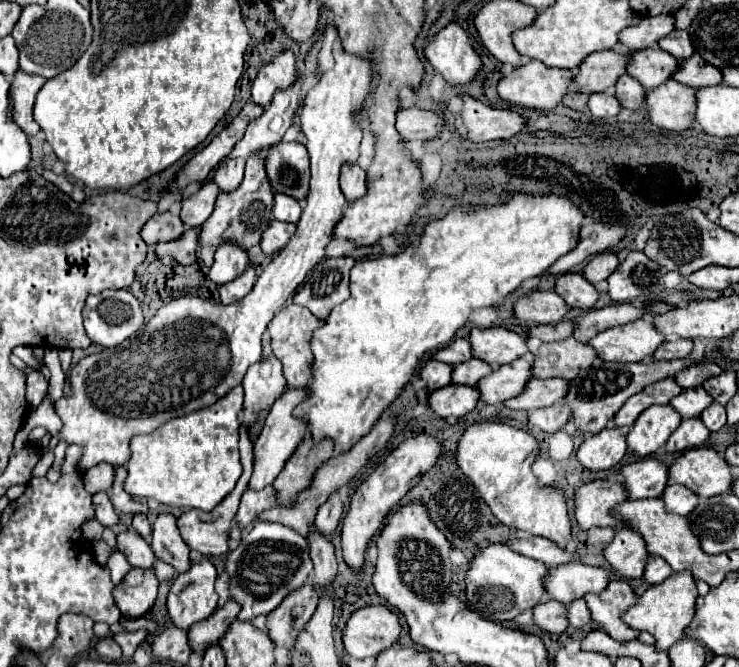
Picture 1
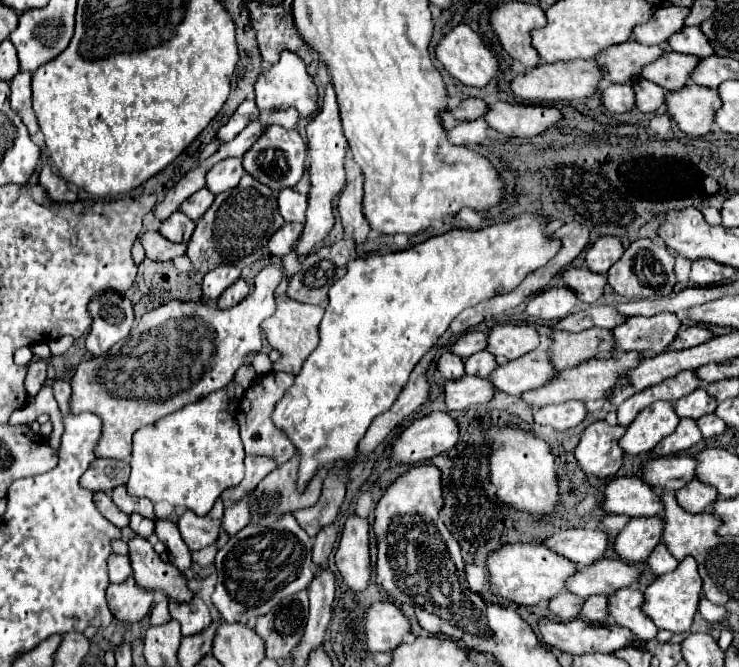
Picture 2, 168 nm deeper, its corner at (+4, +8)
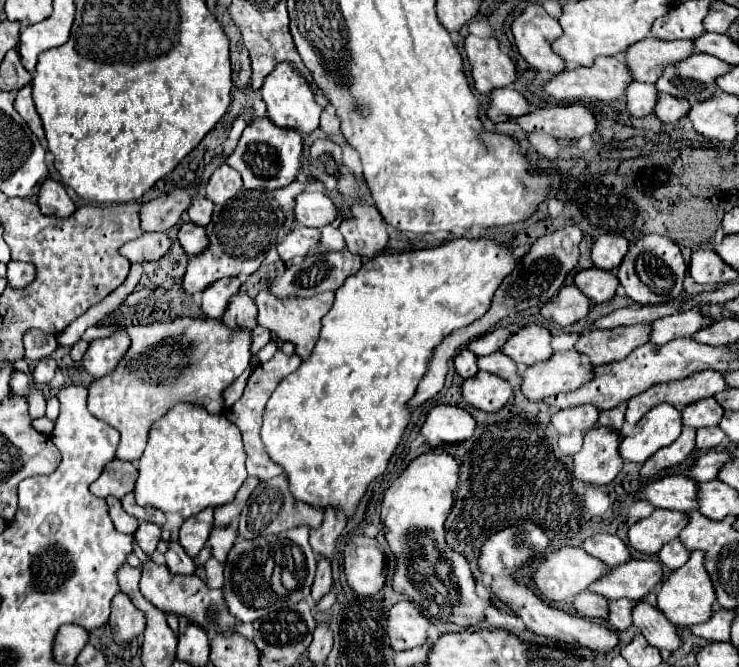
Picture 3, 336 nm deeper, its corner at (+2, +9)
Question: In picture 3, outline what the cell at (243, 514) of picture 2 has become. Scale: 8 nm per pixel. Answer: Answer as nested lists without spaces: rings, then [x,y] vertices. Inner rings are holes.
[[[234,526],[212,530],[212,534],[210,534],[212,556],[214,556],[220,564],[226,562],[226,556],[228,556],[228,552],[230,552],[230,548],[232,548],[236,536],[238,536],[238,534],[236,534],[236,528],[234,528]]]

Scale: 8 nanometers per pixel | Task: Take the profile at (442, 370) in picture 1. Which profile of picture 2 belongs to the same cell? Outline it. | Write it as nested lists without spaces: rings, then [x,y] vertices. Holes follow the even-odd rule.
[[[446,351],[440,355],[438,363],[436,363],[436,369],[446,377],[446,379],[458,379],[464,375],[464,361],[462,357]]]

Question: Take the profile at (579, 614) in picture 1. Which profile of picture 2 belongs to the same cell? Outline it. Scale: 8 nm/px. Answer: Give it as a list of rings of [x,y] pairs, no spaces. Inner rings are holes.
[[[594,595],[594,597],[584,599],[584,605],[580,609],[580,617],[586,617],[590,623],[604,623],[608,619],[606,597],[604,595]]]

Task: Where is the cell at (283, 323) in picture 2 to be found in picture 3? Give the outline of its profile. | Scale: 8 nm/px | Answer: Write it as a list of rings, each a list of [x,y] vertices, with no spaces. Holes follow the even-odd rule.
[[[262,290],[256,296],[256,306],[258,306],[258,324],[268,328],[278,340],[282,342],[294,342],[296,344],[296,354],[306,360],[310,352],[314,350],[314,344],[320,334],[320,320],[332,308],[334,302],[334,292],[324,292],[320,296],[312,298],[276,298],[270,292]]]

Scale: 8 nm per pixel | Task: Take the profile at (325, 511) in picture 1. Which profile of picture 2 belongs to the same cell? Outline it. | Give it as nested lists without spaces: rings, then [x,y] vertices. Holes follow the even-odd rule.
[[[334,523],[326,525],[326,529],[320,529],[320,533],[314,537],[314,551],[312,551],[312,559],[318,567],[326,565],[328,555],[334,549],[334,541],[336,541],[336,529]]]

